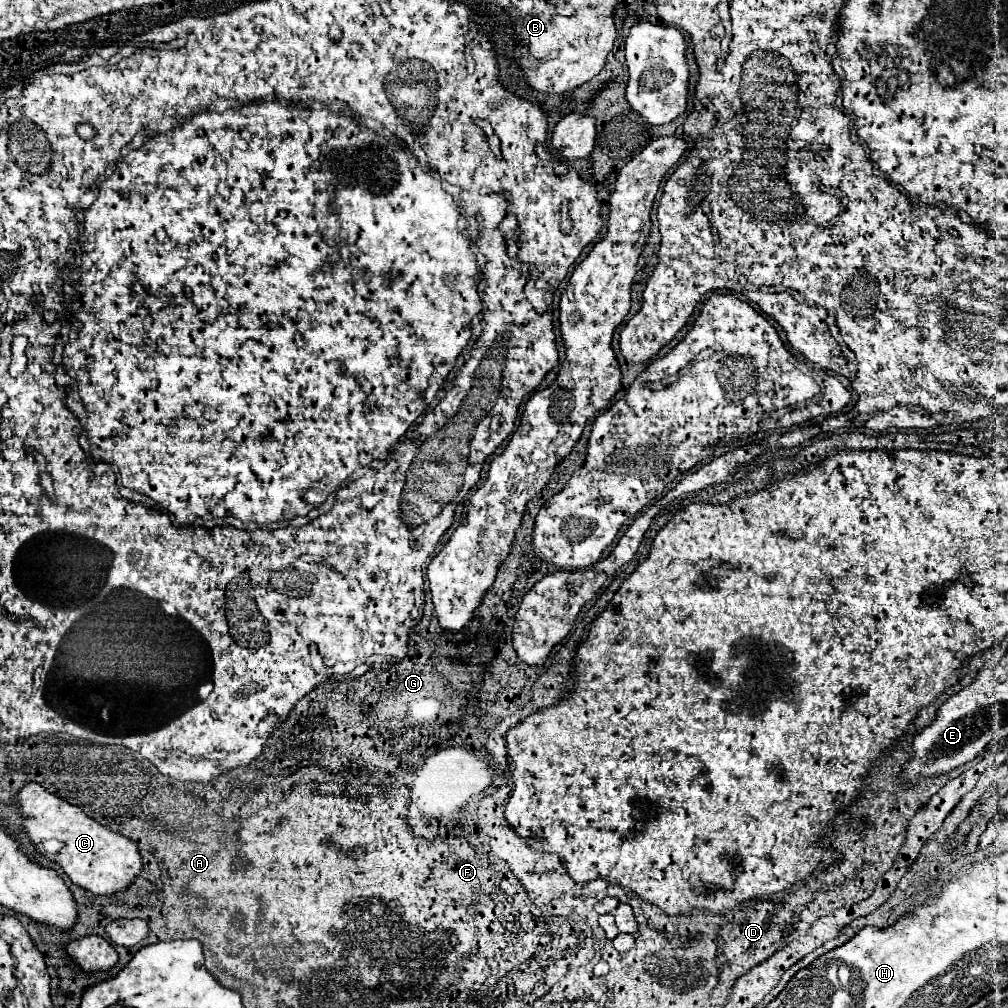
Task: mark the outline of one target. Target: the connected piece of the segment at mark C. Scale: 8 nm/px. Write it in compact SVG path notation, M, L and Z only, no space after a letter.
M36 781L24 783L24 787L14 795L14 801L22 813L22 829L26 835L34 835L36 841L42 837L52 837L64 843L62 857L58 857L58 861L74 885L96 895L110 895L126 889L126 885L130 885L130 881L142 869L142 857L134 841L100 825L80 807L48 793Z

